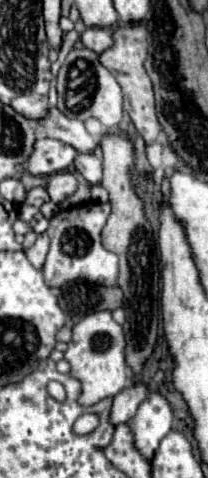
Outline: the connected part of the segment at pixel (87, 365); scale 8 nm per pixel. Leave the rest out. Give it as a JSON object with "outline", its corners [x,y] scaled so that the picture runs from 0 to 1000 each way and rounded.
{"outline":[[[447,653],[351,682],[351,707],[313,736],[313,753],[341,762],[332,782],[389,799],[389,849],[447,849],[505,833],[543,833],[620,808],[591,728],[591,686],[534,665],[534,653]]]}

